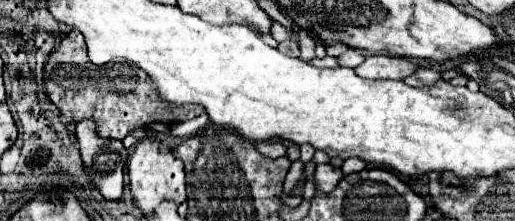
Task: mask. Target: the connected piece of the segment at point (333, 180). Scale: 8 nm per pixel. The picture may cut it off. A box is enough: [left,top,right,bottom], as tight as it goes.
[315,164,343,194]

